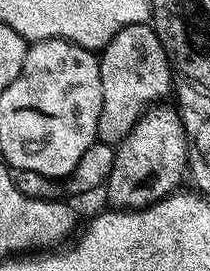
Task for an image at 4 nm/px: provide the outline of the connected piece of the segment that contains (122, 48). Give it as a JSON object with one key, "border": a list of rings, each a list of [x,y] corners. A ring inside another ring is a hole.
{"border":[[[150,22],[134,23],[122,27],[107,46],[102,48],[98,56],[99,72],[101,73],[101,89],[103,90],[103,108],[99,118],[98,138],[114,144],[131,130],[136,119],[148,110],[163,94],[173,87],[172,64],[166,48],[157,37]]]}

